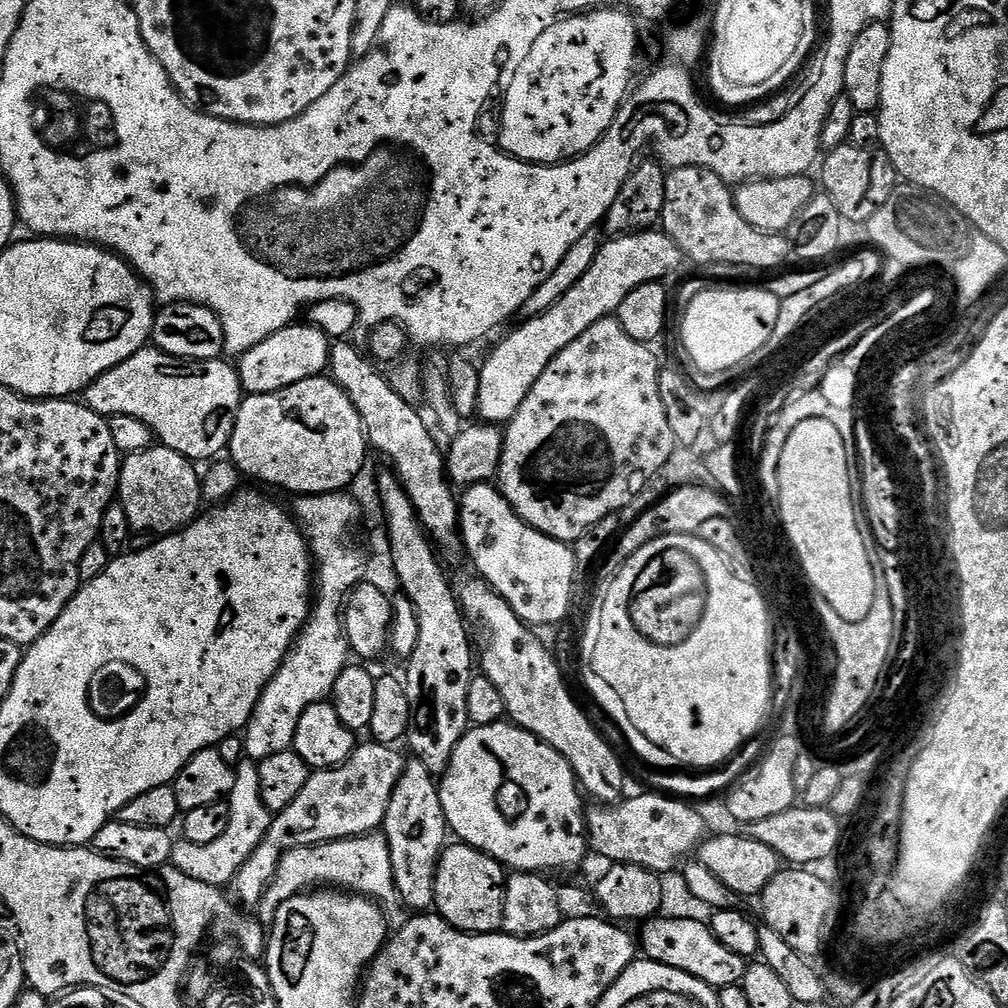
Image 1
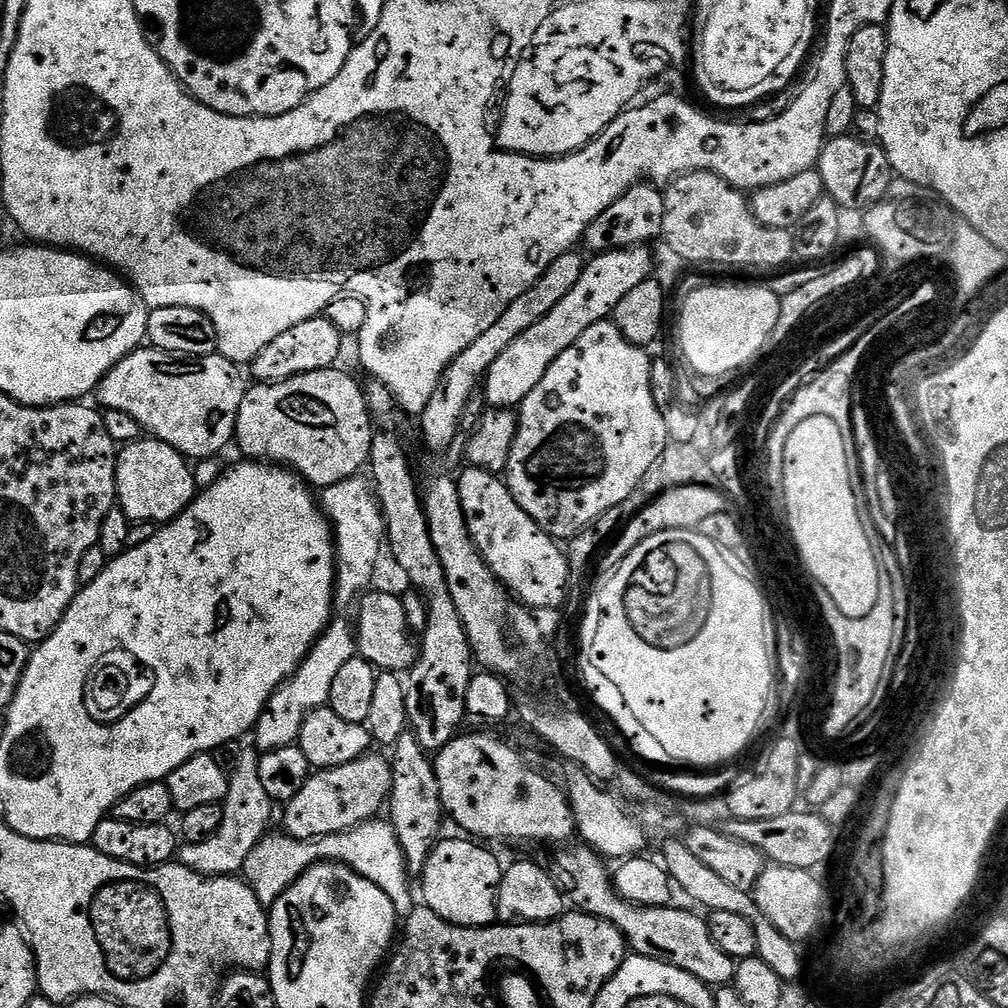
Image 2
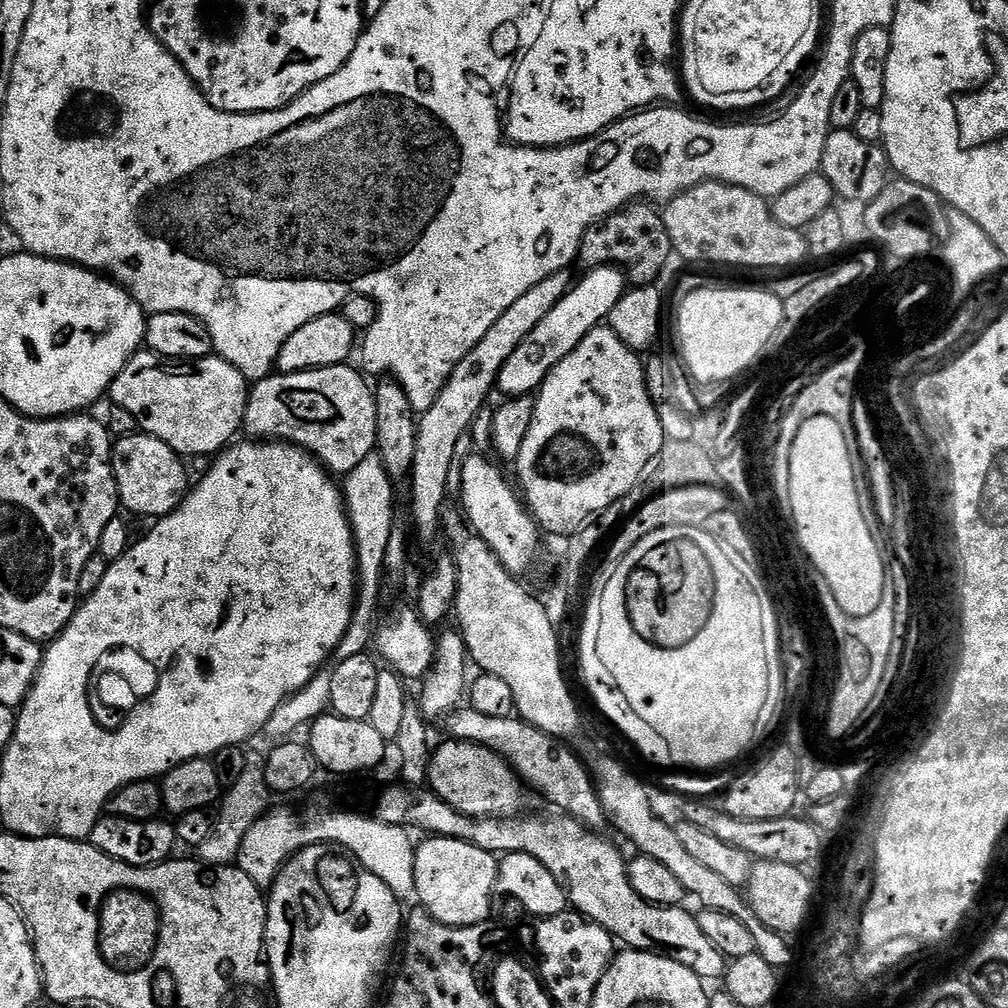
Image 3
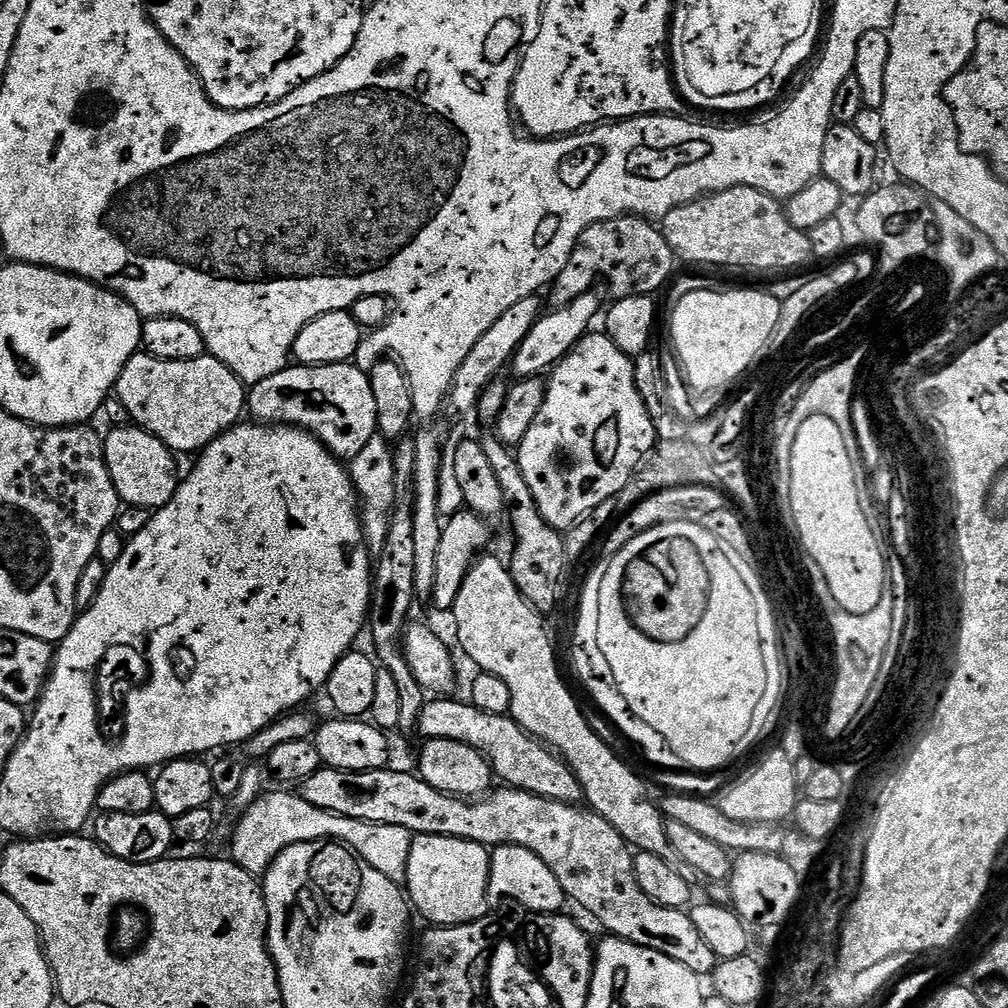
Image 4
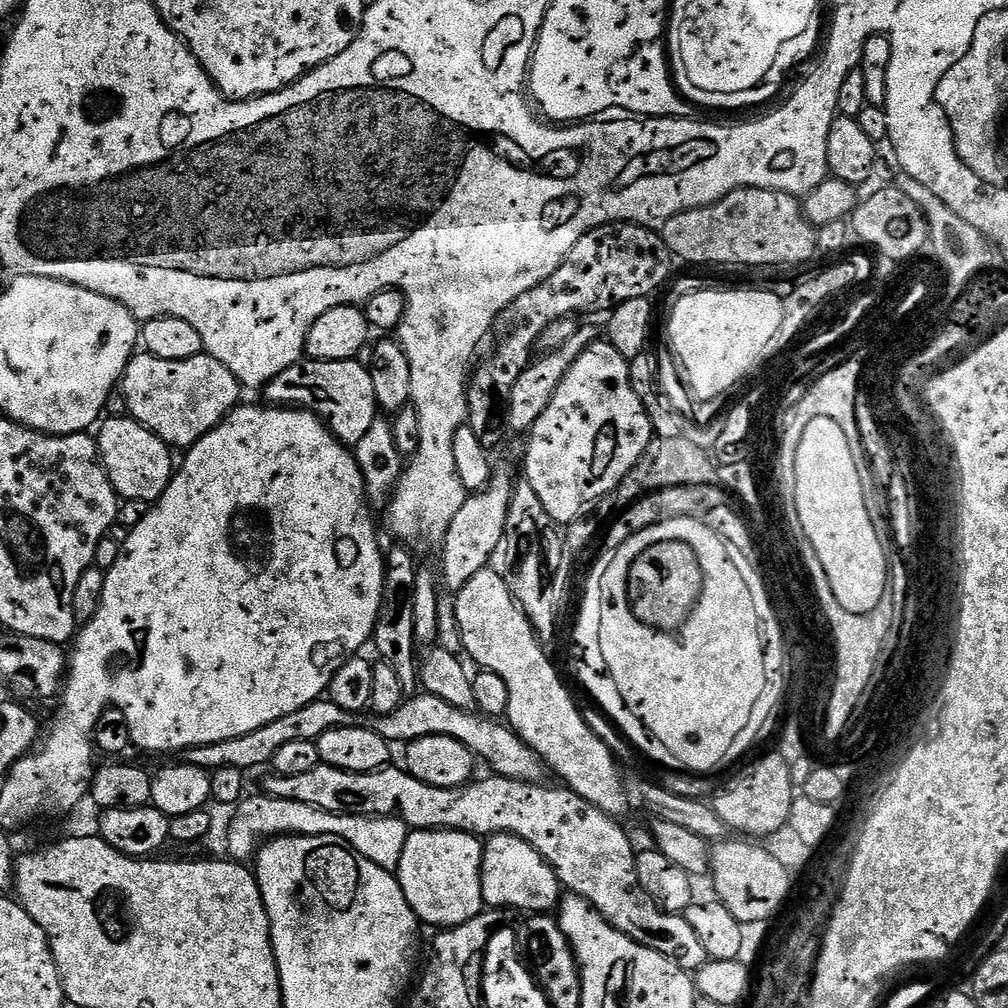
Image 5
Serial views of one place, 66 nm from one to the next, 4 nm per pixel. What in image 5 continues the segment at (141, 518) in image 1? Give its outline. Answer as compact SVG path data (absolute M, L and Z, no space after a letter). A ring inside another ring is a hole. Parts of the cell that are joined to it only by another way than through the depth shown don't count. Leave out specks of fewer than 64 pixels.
M129 415L108 416L99 425L99 428L100 460L104 464L106 474L114 486L117 496L125 501L155 502L159 500L174 475L173 449L163 440L158 439L149 428L143 428Z

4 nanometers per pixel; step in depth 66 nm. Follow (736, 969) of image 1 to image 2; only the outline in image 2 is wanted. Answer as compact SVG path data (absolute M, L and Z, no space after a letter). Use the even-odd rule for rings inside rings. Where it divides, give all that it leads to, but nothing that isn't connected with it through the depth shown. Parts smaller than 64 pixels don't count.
M565 847L560 850L565 852L558 853L556 861L550 864L551 871L563 881L566 888L568 883L567 891L570 893L571 903L573 900L576 903L573 905L579 911L609 920L624 934L627 947L637 956L654 958L678 970L686 970L686 974L698 978L709 986L728 986L735 981L737 961L730 959L722 950L718 950L718 942L710 938L708 921L703 915L695 916L684 908L676 908L677 906L640 908L637 904L623 900L616 892L610 868L607 868L608 864L601 855L590 847L579 847Z

